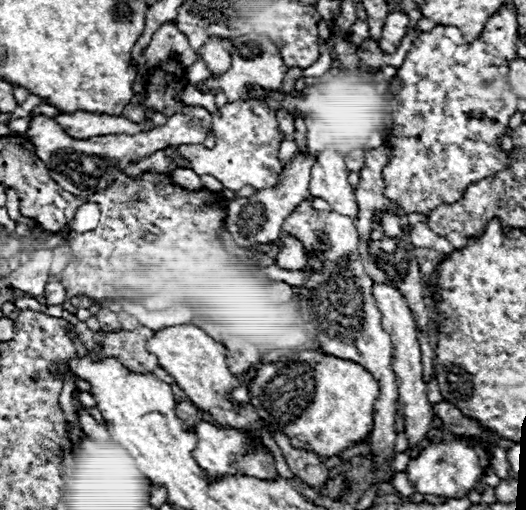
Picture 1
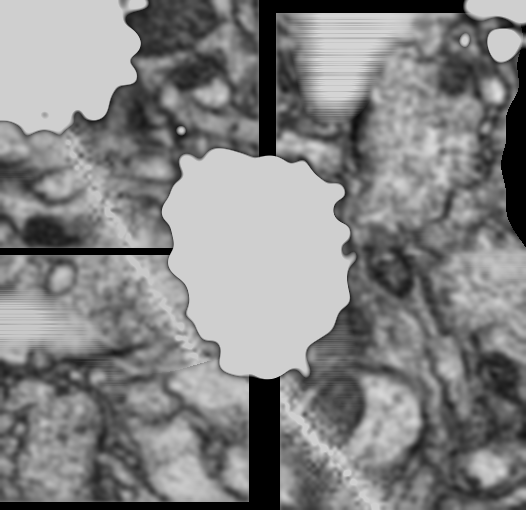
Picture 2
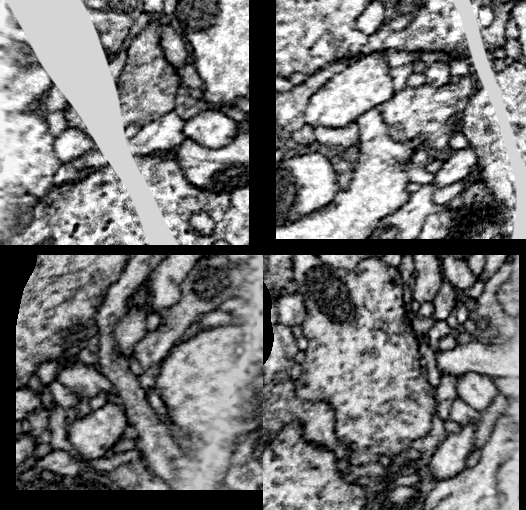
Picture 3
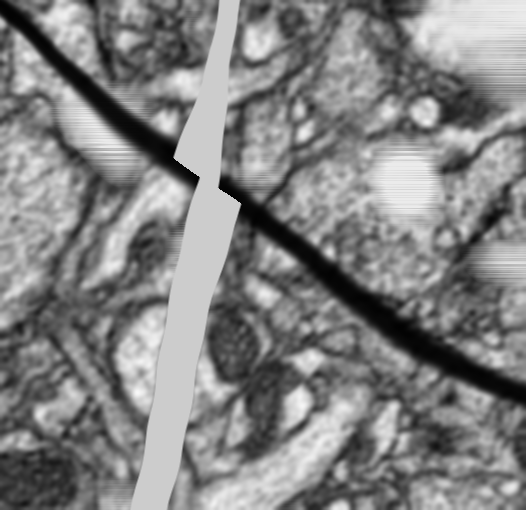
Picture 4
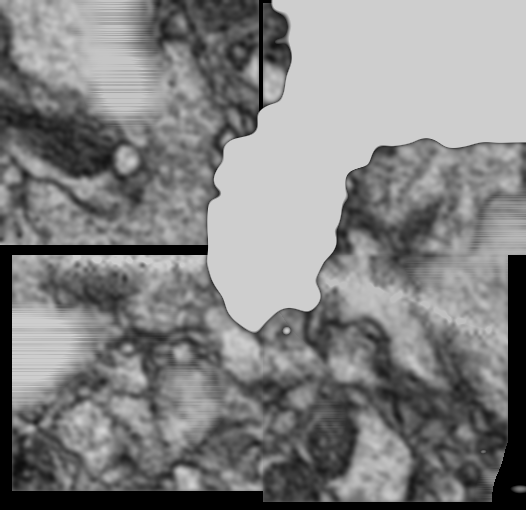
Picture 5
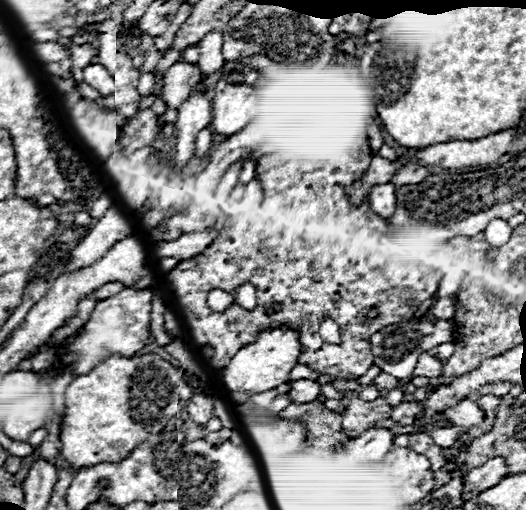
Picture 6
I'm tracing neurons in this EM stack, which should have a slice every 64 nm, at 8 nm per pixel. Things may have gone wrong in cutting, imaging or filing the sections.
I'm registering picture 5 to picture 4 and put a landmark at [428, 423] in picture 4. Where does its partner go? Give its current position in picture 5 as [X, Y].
[145, 483]

